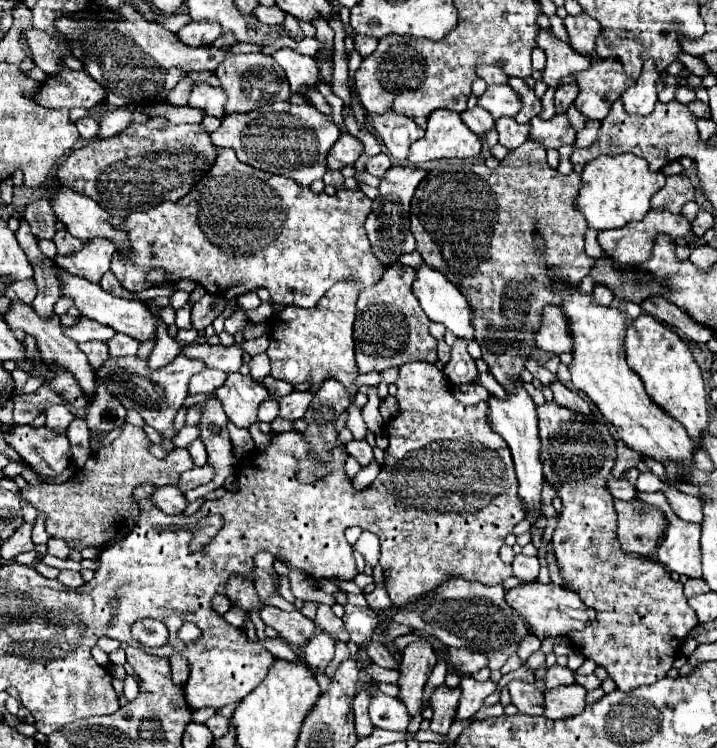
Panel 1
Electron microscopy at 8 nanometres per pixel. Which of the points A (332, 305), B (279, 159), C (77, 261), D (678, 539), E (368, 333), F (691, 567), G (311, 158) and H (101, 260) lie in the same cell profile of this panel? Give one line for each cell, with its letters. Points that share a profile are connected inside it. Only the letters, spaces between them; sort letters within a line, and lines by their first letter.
A
B G
C H
D F
E

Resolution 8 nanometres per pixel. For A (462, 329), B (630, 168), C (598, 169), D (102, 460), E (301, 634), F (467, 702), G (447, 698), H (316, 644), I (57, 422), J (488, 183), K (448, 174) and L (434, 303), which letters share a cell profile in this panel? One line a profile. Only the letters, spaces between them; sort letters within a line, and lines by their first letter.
A L
B C
D
E
F
G
H
I
J K

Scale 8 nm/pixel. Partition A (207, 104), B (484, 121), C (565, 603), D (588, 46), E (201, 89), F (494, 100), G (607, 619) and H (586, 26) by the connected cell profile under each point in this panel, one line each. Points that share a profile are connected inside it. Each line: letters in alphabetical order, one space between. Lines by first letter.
A E
B
C
D H
F
G

